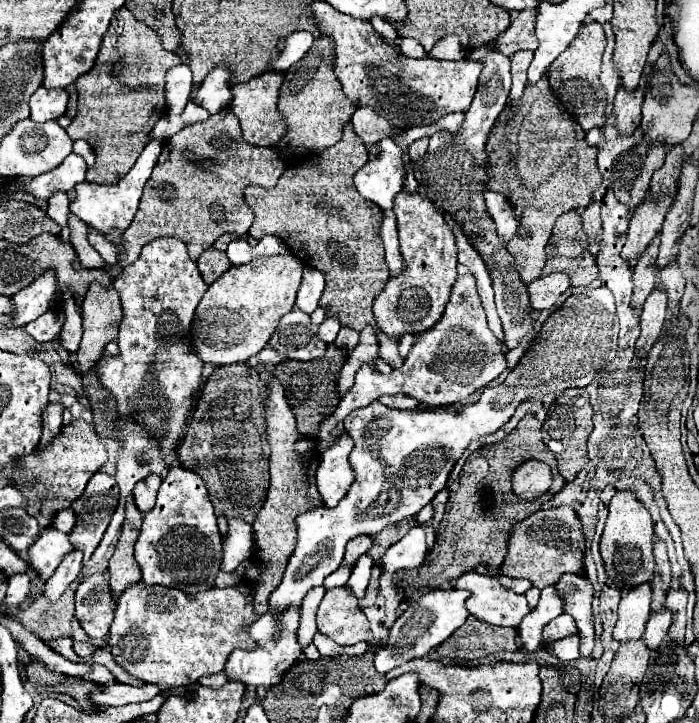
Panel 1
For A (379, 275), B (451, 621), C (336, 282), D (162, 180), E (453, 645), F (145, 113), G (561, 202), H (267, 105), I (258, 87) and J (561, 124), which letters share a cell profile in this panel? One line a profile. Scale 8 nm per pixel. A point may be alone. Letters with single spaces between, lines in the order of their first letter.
A C
B
D
E
F
G J
H I

